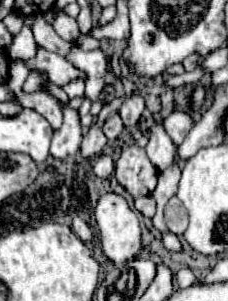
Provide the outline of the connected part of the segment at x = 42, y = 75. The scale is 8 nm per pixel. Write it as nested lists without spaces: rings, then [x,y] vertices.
[[[31,70],[27,80],[25,80],[25,84],[23,84],[23,92],[27,92],[27,94],[29,92],[41,92],[47,82],[49,82],[47,72],[43,72],[43,70]]]

